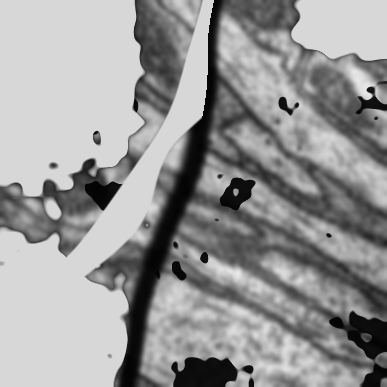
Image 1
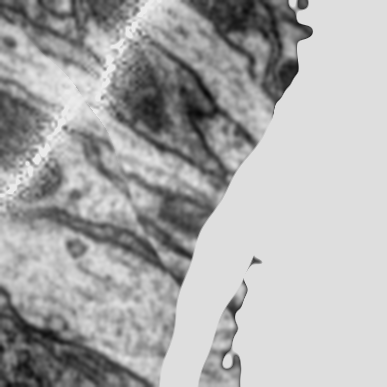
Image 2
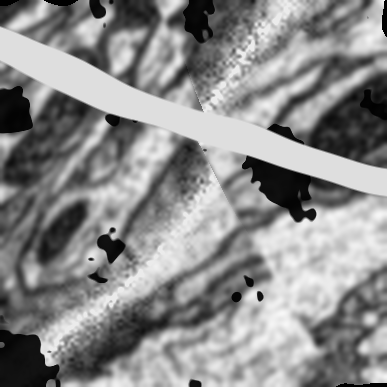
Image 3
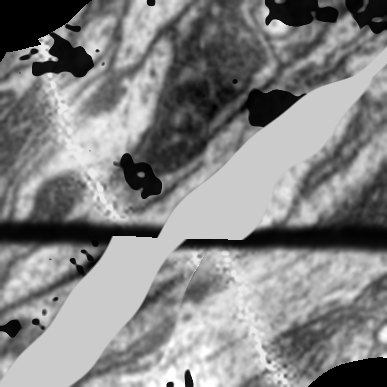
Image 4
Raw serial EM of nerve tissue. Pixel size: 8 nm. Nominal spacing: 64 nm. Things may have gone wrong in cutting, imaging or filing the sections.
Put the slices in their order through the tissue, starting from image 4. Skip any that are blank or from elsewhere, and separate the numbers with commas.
4, 3, 2, 1

